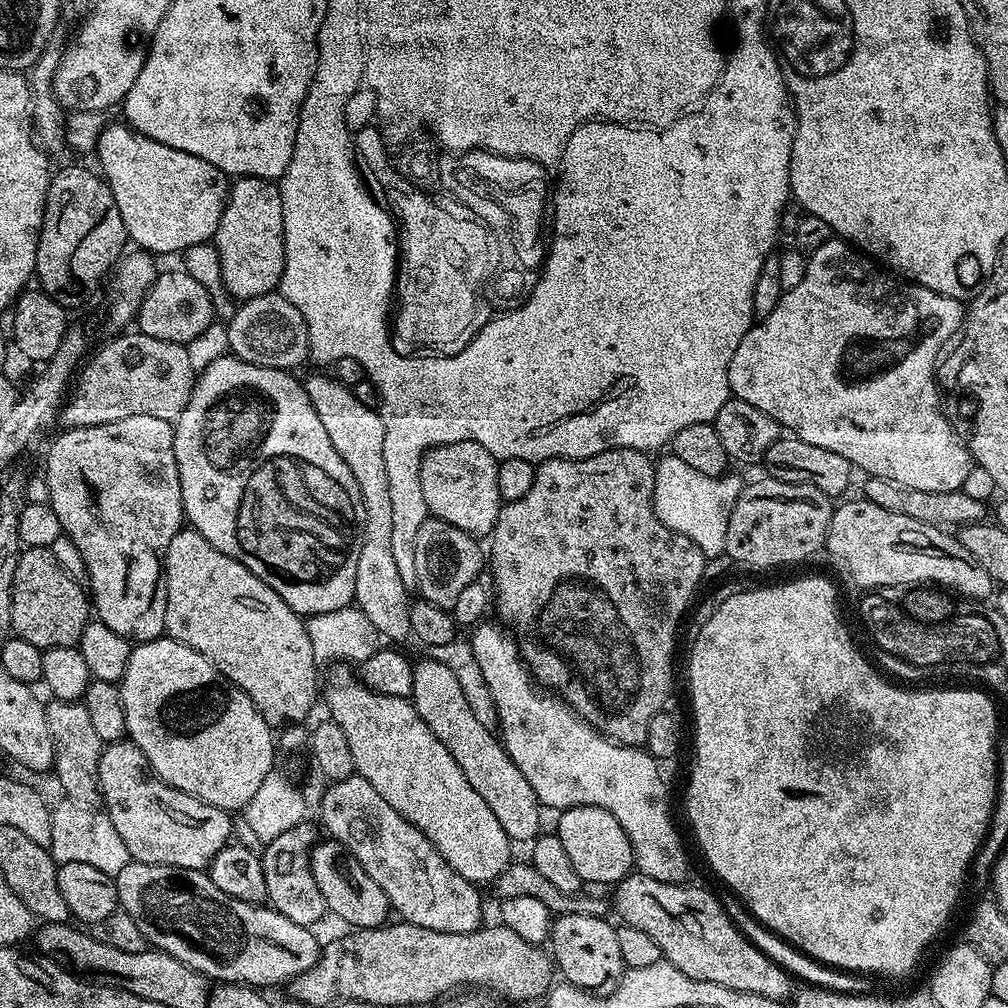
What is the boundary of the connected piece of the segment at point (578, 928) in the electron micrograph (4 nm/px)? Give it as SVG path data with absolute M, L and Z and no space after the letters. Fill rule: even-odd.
M565 912L552 922L550 955L565 981L585 990L608 990L619 981L626 969L618 946L617 925L604 916Z

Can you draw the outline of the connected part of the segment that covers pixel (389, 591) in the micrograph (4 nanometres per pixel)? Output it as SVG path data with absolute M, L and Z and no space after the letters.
M331 375L328 376L312 376L303 381L303 386L318 414L318 419L322 422L322 427L326 434L330 434L334 450L338 450L342 462L350 466L350 474L354 474L354 482L358 482L358 490L362 494L364 537L356 567L354 604L376 627L381 637L389 636L392 640L400 640L410 632L410 597L408 598L409 585L404 579L404 573L398 570L392 545L392 531L398 517L394 514L394 506L390 506L390 490L394 485L390 478L386 478L384 423L377 409L362 406L362 402L354 398L349 385L341 384Z

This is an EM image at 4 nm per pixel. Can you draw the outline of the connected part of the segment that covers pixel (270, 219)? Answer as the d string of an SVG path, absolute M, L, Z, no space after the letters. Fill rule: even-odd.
M257 176L233 179L214 243L222 262L222 282L233 301L243 302L277 291L284 273L284 223L279 183Z

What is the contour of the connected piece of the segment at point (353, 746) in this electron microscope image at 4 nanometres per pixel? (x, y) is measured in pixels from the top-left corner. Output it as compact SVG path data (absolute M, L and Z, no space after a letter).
M336 662L329 668L332 669L328 672L328 685L322 688L322 700L328 703L327 715L330 719L342 726L350 758L354 758L355 775L366 778L366 782L370 782L370 786L374 786L374 790L378 790L378 794L382 794L382 798L386 798L386 802L390 802L390 806L394 806L394 810L398 810L406 822L422 830L438 854L442 854L442 858L458 874L462 874L462 878L477 886L491 885L508 869L513 859L514 844L478 790L466 782L466 774L462 774L450 750L446 750L446 746L434 738L430 726L422 722L411 699L383 696L370 690L353 669L352 672L348 669L351 667L347 663Z

